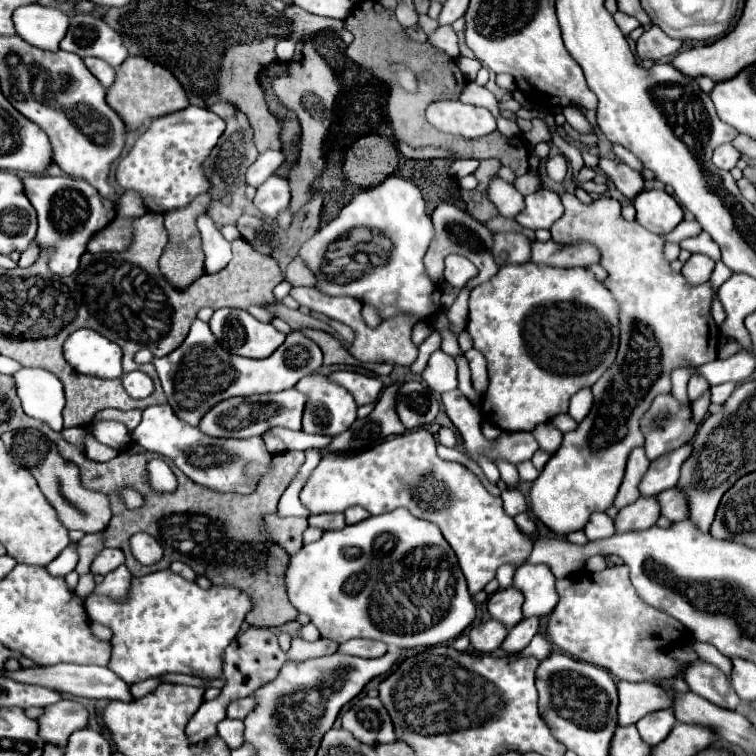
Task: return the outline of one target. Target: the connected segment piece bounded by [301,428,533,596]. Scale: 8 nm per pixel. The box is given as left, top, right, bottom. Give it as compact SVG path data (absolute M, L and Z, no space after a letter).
M419 428L413 432L393 436L391 440L385 440L375 448L361 452L357 456L337 456L333 452L325 452L319 466L313 470L311 478L301 490L301 504L309 510L311 516L327 514L327 512L343 512L353 504L363 506L365 510L369 510L369 514L385 514L395 508L407 508L413 516L429 520L439 526L441 534L457 554L471 596L475 596L479 590L483 590L483 586L489 580L495 578L495 570L501 564L521 564L533 550L533 544L517 528L513 518L503 512L501 498L491 496L483 488L479 478L475 478L475 474L469 472L465 466L457 462L441 460L435 452L435 444L437 444L435 438L427 430Z

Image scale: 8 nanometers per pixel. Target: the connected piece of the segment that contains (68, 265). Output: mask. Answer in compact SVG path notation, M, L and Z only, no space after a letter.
M27 176L23 178L25 196L39 216L35 244L49 254L49 270L57 276L71 276L79 268L89 238L103 230L115 218L115 204L103 198L89 182L71 176Z

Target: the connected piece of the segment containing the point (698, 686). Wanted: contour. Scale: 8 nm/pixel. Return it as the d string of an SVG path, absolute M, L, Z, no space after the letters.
M695 660L693 664L687 666L683 678L687 680L691 692L699 694L701 698L705 698L721 708L737 710L741 704L741 698L735 694L729 680L725 678L725 674L711 664Z

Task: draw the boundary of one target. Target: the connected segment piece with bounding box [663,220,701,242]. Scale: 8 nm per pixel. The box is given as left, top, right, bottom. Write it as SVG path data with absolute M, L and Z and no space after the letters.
M683 220L673 232L665 234L663 238L669 240L669 242L681 242L683 238L689 238L689 236L697 236L701 232L701 226L697 224L697 220Z

